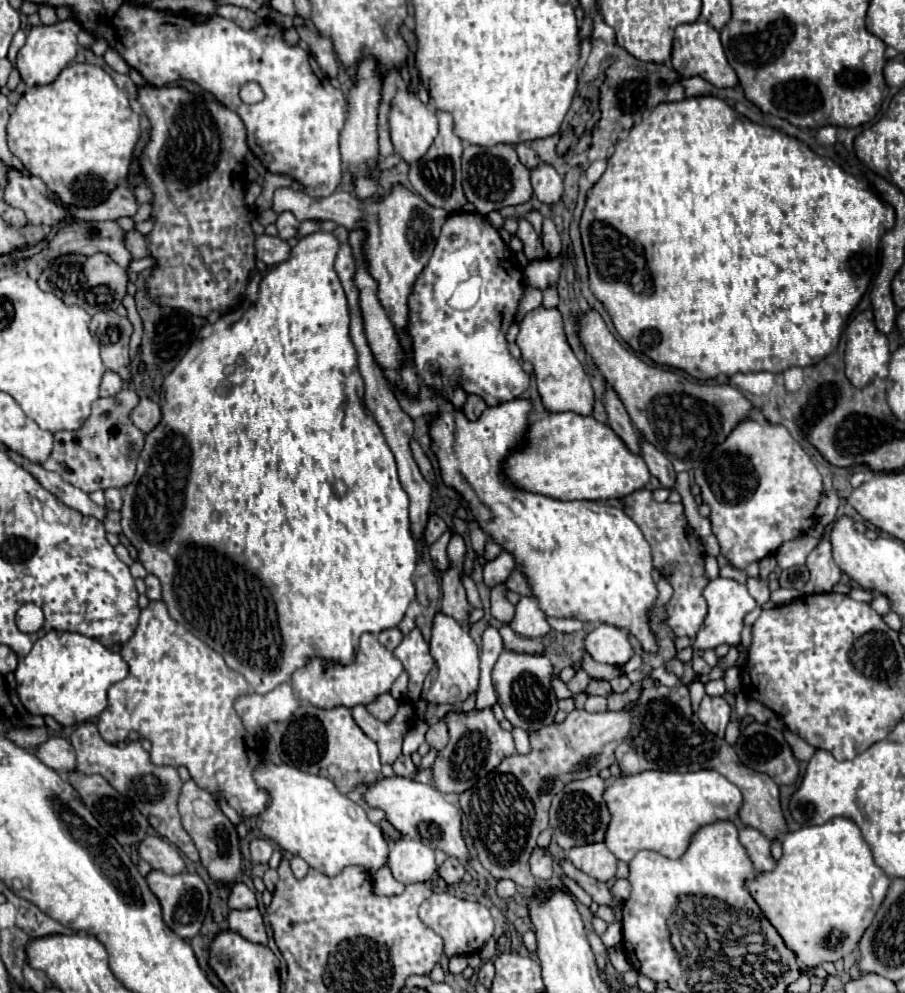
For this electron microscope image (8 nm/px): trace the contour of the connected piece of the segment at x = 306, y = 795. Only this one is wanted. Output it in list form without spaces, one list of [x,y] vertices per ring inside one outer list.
[[[262,760],[254,768],[254,780],[258,788],[270,794],[266,810],[256,816],[256,826],[282,850],[304,858],[312,868],[328,876],[340,874],[350,864],[360,864],[374,874],[386,864],[388,844],[380,826],[372,824],[364,808],[340,794],[328,778],[300,772],[288,764]]]

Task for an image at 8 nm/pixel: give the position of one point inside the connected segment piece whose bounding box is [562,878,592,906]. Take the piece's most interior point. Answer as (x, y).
(575, 890)

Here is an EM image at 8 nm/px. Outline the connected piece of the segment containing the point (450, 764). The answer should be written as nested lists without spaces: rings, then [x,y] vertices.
[[[480,710],[480,712],[448,712],[448,732],[450,740],[448,744],[440,750],[432,772],[434,772],[434,786],[440,792],[454,792],[460,794],[468,790],[478,778],[486,776],[490,770],[494,770],[502,758],[508,758],[516,754],[512,734],[508,730],[502,730],[498,720],[494,718],[492,710]]]

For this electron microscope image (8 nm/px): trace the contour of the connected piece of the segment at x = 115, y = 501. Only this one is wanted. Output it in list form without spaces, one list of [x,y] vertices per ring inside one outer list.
[[[108,488],[104,494],[106,494],[106,508],[108,510],[120,510],[122,508],[122,492],[118,488]]]

